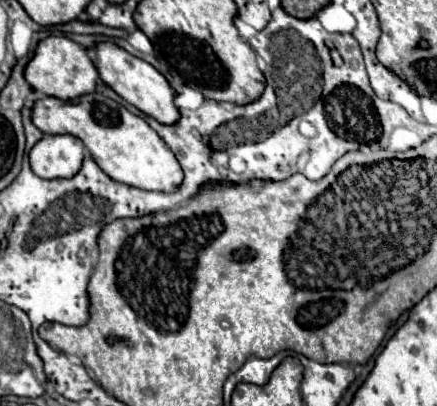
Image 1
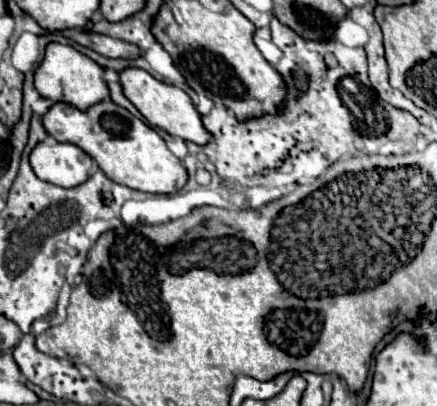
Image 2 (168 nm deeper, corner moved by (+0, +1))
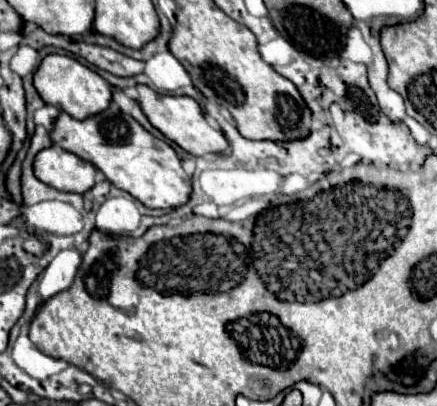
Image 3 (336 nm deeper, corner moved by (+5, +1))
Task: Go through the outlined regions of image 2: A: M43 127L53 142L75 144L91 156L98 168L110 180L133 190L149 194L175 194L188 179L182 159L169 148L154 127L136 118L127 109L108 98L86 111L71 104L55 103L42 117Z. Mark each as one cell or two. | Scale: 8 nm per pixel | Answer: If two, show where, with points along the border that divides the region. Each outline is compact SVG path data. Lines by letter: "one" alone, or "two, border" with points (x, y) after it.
A: one

